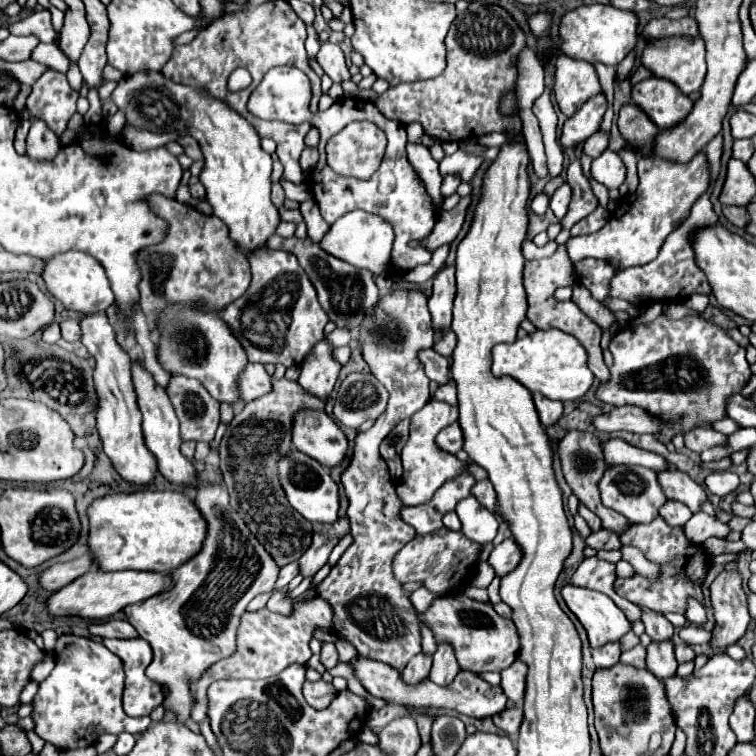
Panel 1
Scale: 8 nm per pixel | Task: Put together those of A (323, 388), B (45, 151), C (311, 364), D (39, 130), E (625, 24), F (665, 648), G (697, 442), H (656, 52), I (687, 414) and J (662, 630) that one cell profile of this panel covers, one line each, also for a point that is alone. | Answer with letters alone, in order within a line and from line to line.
A C
B D
E
F
G
H
I
J

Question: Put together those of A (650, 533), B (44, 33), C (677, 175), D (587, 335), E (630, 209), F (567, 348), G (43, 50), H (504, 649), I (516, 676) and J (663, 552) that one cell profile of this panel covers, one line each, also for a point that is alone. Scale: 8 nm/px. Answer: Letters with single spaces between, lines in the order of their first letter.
A J
B
C E
D
F
G
H
I

